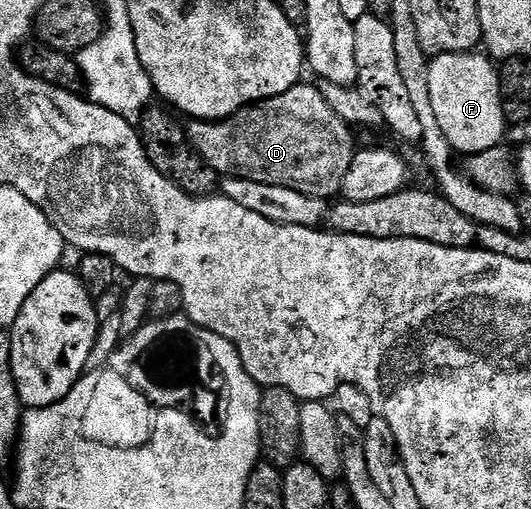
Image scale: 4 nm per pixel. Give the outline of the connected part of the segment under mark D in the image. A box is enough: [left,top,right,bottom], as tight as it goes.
[186,85,358,200]

